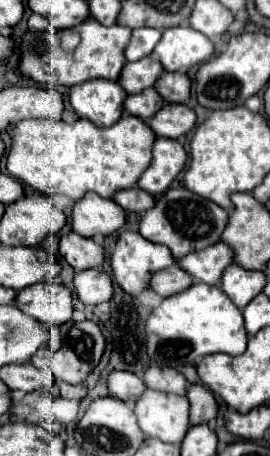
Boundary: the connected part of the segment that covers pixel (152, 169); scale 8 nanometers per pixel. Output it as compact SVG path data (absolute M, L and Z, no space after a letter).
M156 137L152 147L152 163L140 175L138 187L148 191L150 195L164 193L176 179L176 175L184 169L184 163L186 153L178 141Z

